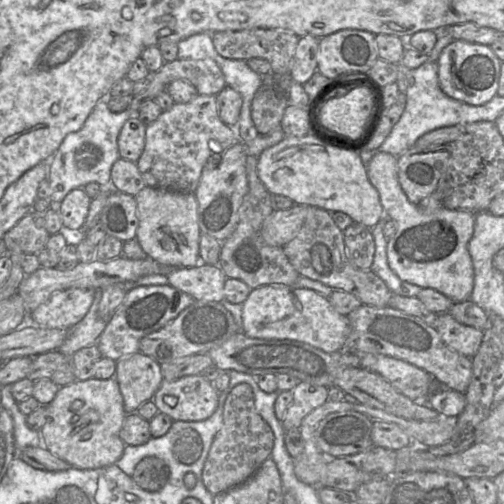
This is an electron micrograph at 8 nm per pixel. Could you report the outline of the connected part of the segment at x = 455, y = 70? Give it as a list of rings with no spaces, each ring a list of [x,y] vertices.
[[[454,40],[443,49],[437,61],[440,87],[453,99],[470,105],[485,104],[497,94],[501,63],[489,45]]]

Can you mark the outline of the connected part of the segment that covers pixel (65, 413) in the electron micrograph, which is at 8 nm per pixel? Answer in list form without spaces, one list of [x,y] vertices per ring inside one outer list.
[[[90,378],[74,381],[59,387],[54,399],[46,405],[47,419],[40,429],[43,445],[54,455],[66,461],[70,467],[77,469],[97,469],[115,464],[124,452],[125,443],[120,437],[127,413],[124,410],[123,397],[116,379],[99,380]]]

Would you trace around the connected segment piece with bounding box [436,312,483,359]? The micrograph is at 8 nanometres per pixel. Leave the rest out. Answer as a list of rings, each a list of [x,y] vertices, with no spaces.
[[[448,312],[438,314],[436,330],[449,348],[471,359],[483,338],[483,330],[457,322]]]

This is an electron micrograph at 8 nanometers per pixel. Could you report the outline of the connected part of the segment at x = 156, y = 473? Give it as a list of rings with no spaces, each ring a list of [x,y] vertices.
[[[145,457],[136,465],[131,478],[142,489],[156,492],[165,486],[169,476],[170,469],[165,461],[156,457]]]

